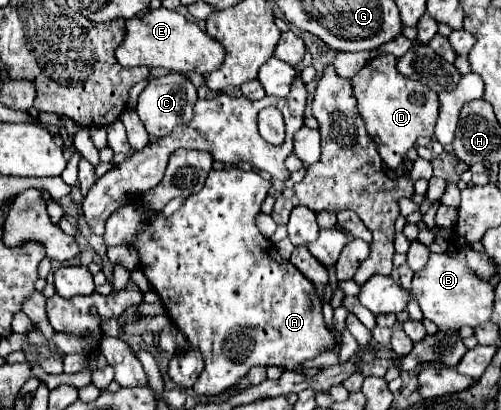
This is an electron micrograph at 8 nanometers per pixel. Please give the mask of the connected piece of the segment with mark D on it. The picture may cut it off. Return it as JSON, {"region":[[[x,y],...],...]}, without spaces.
{"region":[[[381,55],[363,67],[353,77],[353,91],[367,131],[375,137],[387,167],[397,169],[403,163],[405,153],[415,145],[419,137],[433,137],[435,119],[439,115],[437,93],[419,81],[399,75],[395,55]]]}

